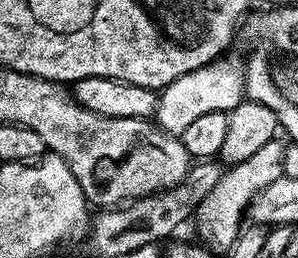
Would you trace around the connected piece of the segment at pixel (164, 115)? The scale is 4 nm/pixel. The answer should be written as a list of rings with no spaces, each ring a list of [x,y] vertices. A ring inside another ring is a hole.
[[[221,56],[209,66],[198,68],[194,72],[186,72],[178,76],[170,85],[159,91],[156,99],[154,121],[167,134],[180,135],[186,132],[197,116],[205,112],[227,112],[233,110],[239,102],[245,101],[244,67],[239,61]]]

